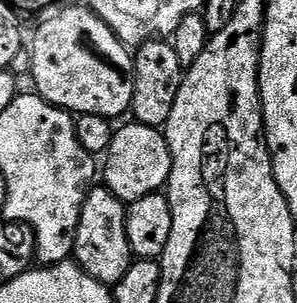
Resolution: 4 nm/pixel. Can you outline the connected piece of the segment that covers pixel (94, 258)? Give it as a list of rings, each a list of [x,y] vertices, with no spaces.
[[[93,187],[88,190],[82,215],[78,219],[74,261],[94,279],[109,287],[121,281],[134,262],[130,239],[126,235],[127,218],[128,210],[125,202],[118,200],[107,187]]]

